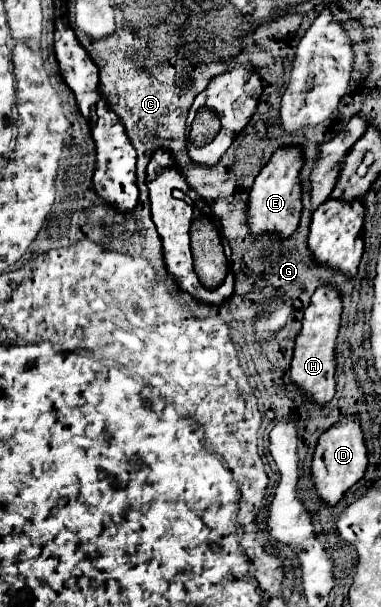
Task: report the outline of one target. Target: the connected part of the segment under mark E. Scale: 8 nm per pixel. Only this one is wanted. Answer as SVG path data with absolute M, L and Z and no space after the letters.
M283 145L273 153L269 163L261 169L249 197L249 213L247 221L251 227L251 235L267 235L277 233L281 239L287 239L299 225L303 201L301 201L301 181L299 171L305 163L305 155L301 147Z

